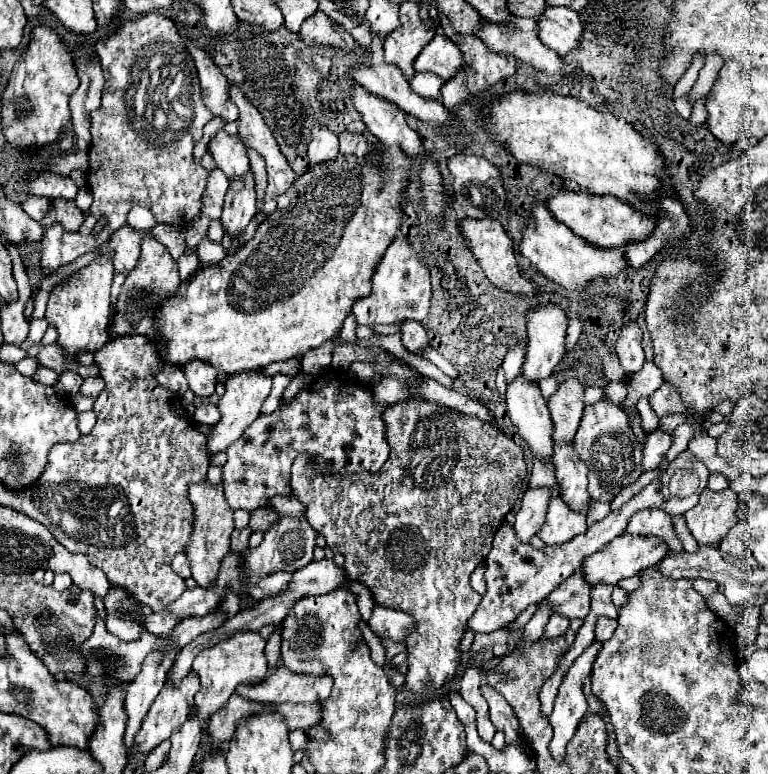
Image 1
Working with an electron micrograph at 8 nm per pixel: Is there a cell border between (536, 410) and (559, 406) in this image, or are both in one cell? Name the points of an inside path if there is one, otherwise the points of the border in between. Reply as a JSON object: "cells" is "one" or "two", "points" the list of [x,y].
{"cells":"two","points":[[547,400],[547,408],[549,409],[551,415],[551,424],[553,425],[553,442]]}

